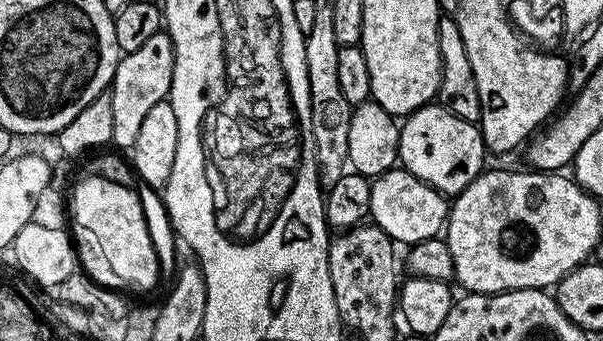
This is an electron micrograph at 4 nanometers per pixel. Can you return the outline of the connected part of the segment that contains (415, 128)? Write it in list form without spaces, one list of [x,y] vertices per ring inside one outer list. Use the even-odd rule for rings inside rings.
[[[438,102],[419,108],[402,121],[398,163],[448,198],[458,196],[461,190],[465,190],[465,186],[479,177],[485,168],[483,156],[485,157],[485,145],[478,124],[457,118],[457,114],[445,110]]]

